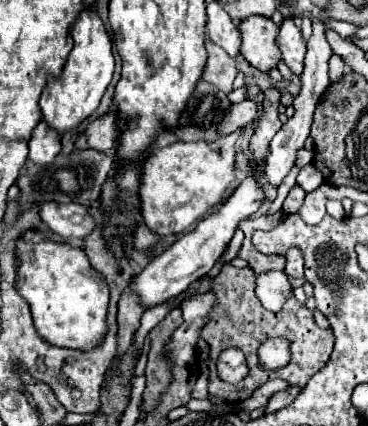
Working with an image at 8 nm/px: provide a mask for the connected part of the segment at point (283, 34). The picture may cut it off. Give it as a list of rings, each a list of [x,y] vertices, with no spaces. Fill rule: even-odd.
[[[284,19],[280,25],[280,35],[278,35],[278,47],[282,51],[284,63],[290,67],[294,75],[302,73],[304,67],[304,55],[306,55],[306,39],[300,33],[300,27],[296,25],[294,19]]]

